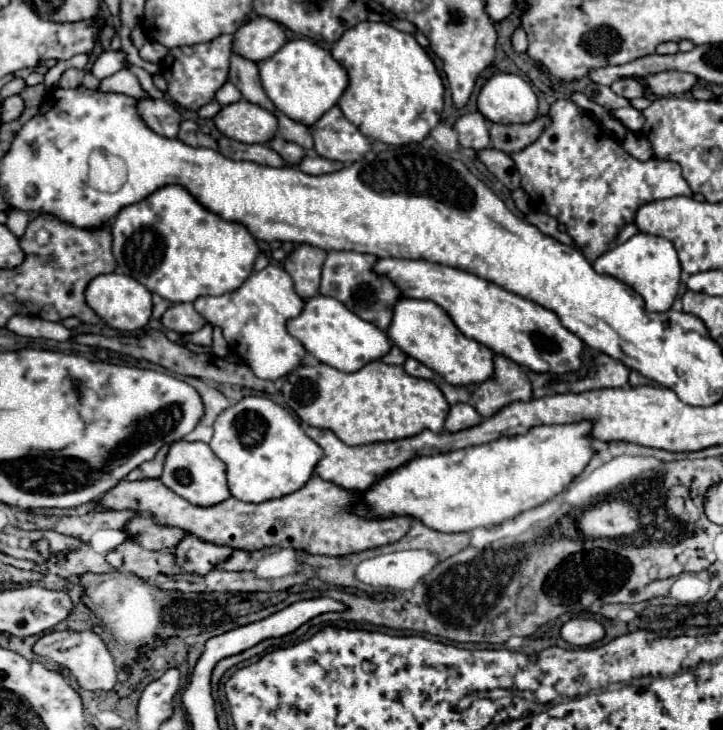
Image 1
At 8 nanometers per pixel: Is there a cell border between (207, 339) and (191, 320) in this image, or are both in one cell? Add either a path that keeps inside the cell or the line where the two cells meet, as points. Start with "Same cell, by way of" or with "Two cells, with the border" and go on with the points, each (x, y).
Two cells, with the border (185, 336), (187, 334), (194, 334), (195, 332), (198, 332), (201, 328), (203, 328), (203, 326), (205, 326), (205, 324), (208, 323)

